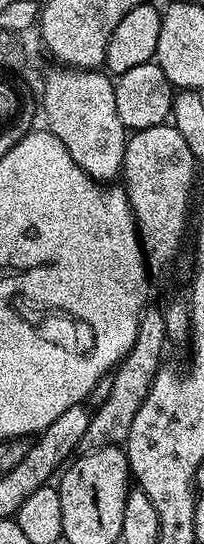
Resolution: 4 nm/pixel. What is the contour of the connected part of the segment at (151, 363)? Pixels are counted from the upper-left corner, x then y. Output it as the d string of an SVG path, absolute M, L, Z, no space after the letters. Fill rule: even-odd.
M146 307L140 315L134 346L128 354L124 355L124 360L119 363L112 375L113 382L109 397L103 406L92 413L89 427L81 436L81 442L78 444L76 450L78 455L126 443L137 409L141 408L141 404L148 398L149 388L152 387L153 380L156 378L156 372L163 364L161 358L165 340L168 341L168 338L163 310L160 307Z

